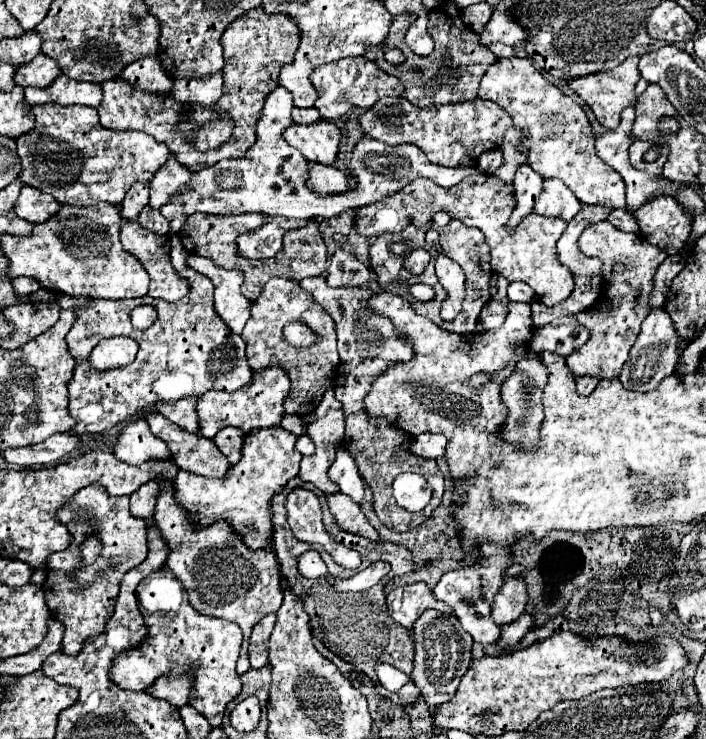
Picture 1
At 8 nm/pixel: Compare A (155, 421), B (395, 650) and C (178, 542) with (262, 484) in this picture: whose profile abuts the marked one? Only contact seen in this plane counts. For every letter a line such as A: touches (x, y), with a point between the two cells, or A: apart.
A: touches (205, 476)
B: touches (271, 515)
C: touches (212, 522)

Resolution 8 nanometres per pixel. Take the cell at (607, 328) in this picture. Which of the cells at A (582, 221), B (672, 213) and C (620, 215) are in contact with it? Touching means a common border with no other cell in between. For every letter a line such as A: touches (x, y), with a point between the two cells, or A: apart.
A: touches (592, 257)
B: touches (654, 244)
C: touches (621, 229)

